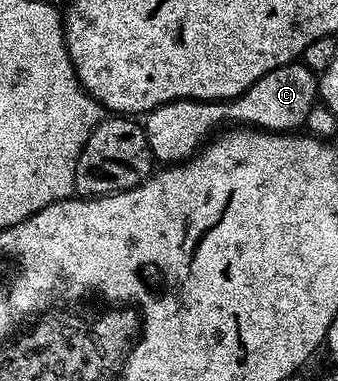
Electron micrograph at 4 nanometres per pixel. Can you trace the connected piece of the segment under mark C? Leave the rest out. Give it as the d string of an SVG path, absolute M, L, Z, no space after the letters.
M296 61L273 69L273 73L258 79L237 99L230 101L179 99L176 103L161 105L146 112L145 130L152 156L158 162L160 159L160 164L174 165L190 159L212 132L224 126L223 119L228 119L231 122L228 124L231 125L246 125L252 129L291 133L302 128L299 126L306 121L314 103L317 103L316 72L314 75L303 61Z

